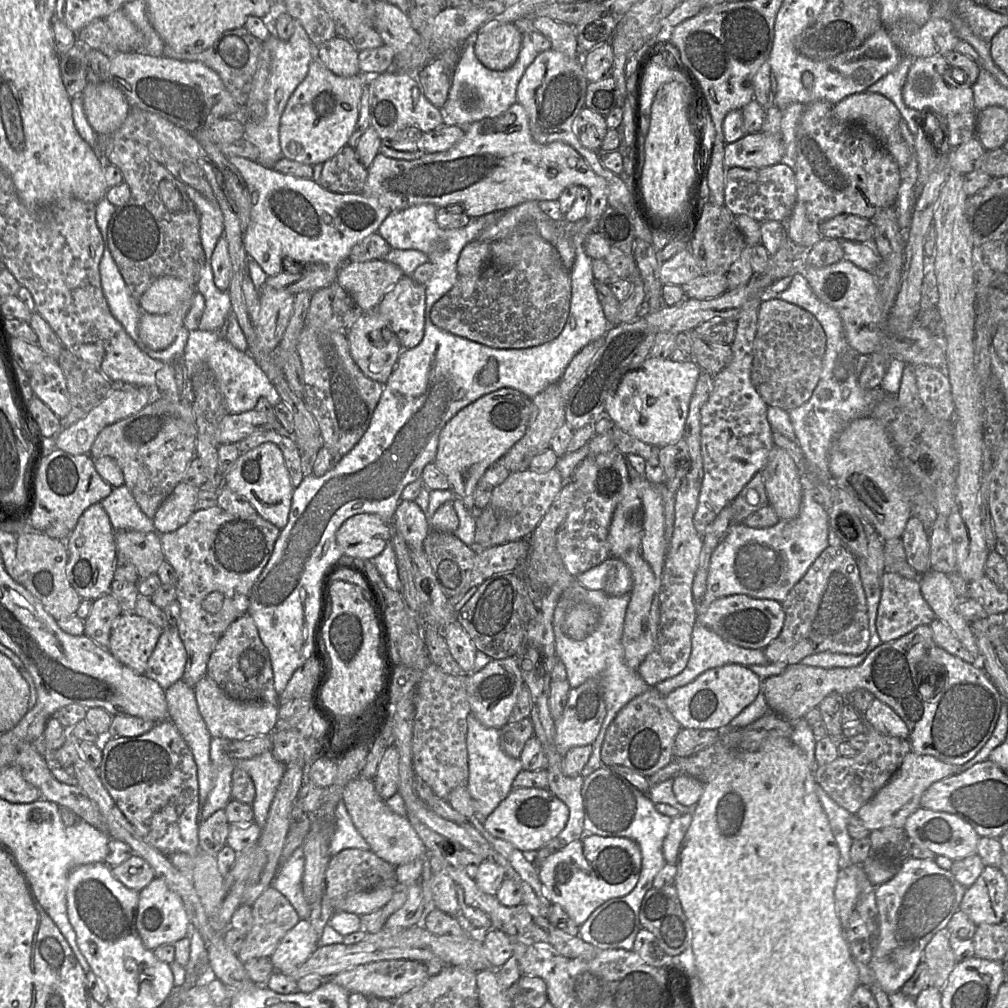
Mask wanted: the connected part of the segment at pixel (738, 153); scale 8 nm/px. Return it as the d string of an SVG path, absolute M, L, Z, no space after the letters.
M764 132L746 134L734 143L727 143L724 151L724 165L727 169L763 168L781 163L784 155L780 135Z

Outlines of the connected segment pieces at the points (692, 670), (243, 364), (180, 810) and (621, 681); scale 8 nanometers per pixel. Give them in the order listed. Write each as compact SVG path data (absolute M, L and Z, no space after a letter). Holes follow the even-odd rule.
M696 622L691 636L691 654L686 667L676 676L666 679L656 684L654 687L660 694L666 696L676 688L685 686L694 681L699 675L709 669L732 663L748 667L762 680L770 676L781 674L787 666L787 664L784 663L768 663L763 649L750 649L737 646L722 639L713 631Z
M198 329L189 331L187 343L182 356L187 374L192 382L194 367L206 364L213 372L222 392L230 413L244 413L255 410L260 397L265 397L275 407L281 398L263 370L248 353L237 349L223 335L222 331L203 331Z
M167 718L160 722L157 722L150 731L137 737L105 737L101 743L101 747L102 761L97 769L98 776L119 810L123 813L128 822L134 827L136 832L147 843L158 849L164 855L171 855L174 853L186 853L191 857L195 857L198 852L200 852L198 839L200 805L197 766L190 748L182 738L175 724Z
M573 581L565 591L565 597L560 597L554 611L553 630L555 636L555 653L563 662L566 669L567 681L570 688L576 688L589 678L599 680L603 699L606 707L606 715L600 727L599 733L592 744L592 753L580 776L586 778L594 771L602 767L600 752L606 731L617 713L633 698L648 691L649 686L636 671L630 669L624 659L622 635L626 609L630 600L630 593L622 596L610 596L604 590L589 590ZM575 602L584 602L593 605L599 613L599 623L595 630L584 640L576 641L567 637L562 631L562 625L570 607Z

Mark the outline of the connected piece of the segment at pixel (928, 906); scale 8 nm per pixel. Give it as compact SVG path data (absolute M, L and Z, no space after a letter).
M934 858L905 859L897 874L884 884L875 887L867 874L860 881L860 896L855 910L866 923L874 940L874 952L868 964L875 983L886 993L891 994L901 990L912 977L917 966L923 961L926 945L938 931L945 931L952 915L959 910L961 900L967 888L961 885L950 870L940 868Z

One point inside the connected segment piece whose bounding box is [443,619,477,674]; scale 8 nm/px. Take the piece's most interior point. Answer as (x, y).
(462, 649)

